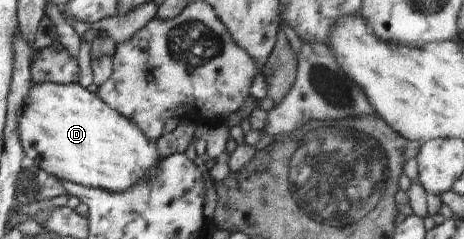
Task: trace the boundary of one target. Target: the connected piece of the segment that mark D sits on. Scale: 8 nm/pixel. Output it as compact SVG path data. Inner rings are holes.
M33 83L25 97L16 129L24 153L34 162L34 169L42 168L60 181L84 187L123 192L148 177L162 159L156 144L144 135L140 127L79 83Z

